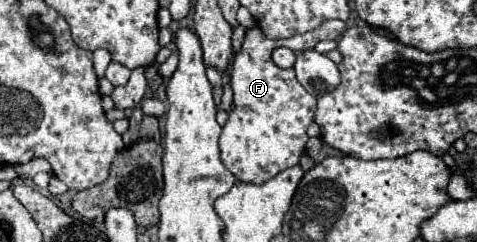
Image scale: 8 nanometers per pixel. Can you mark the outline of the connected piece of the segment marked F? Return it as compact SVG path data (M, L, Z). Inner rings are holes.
M339 19L325 21L321 27L303 35L280 40L267 39L259 27L247 29L243 49L235 55L231 65L233 105L219 139L221 161L237 181L263 185L277 173L297 165L309 139L307 127L313 123L315 97L307 93L295 79L293 69L281 69L271 61L271 51L275 47L286 47L294 51L313 49L317 41L339 39L343 31L345 21Z

